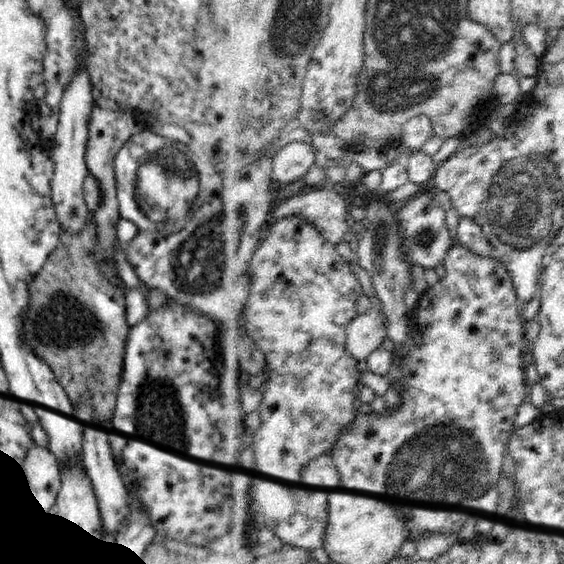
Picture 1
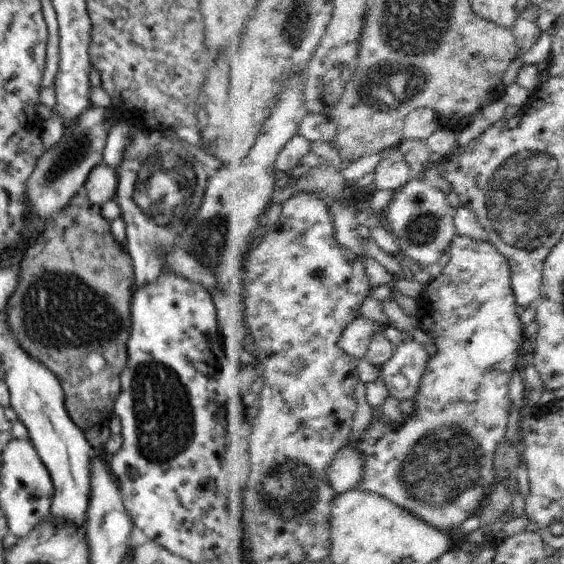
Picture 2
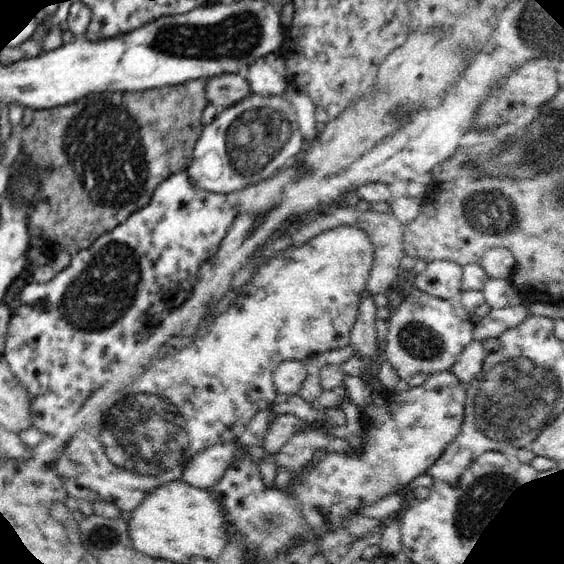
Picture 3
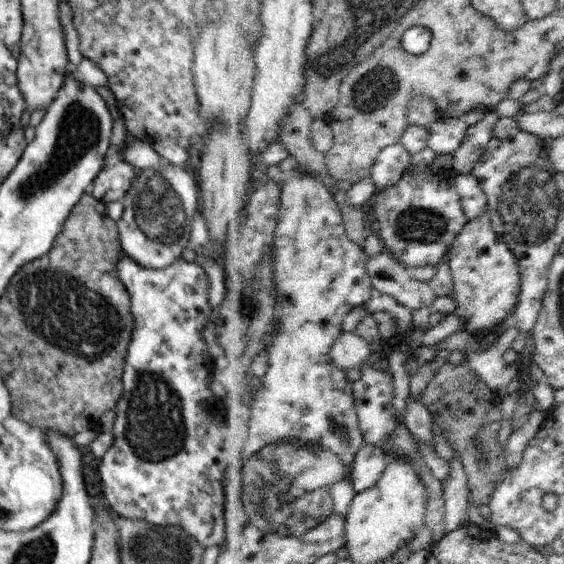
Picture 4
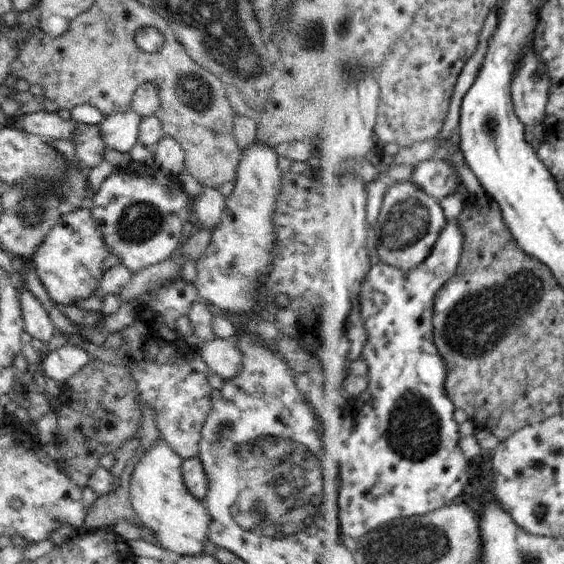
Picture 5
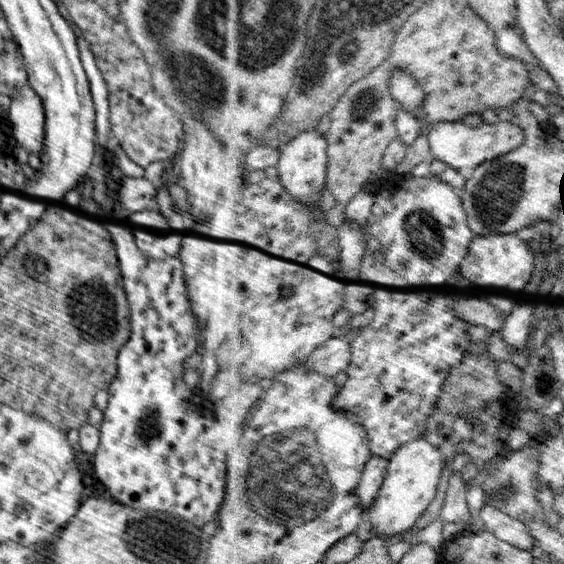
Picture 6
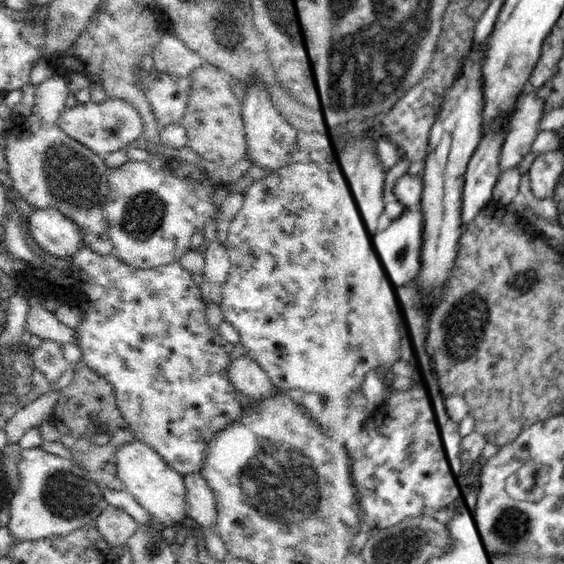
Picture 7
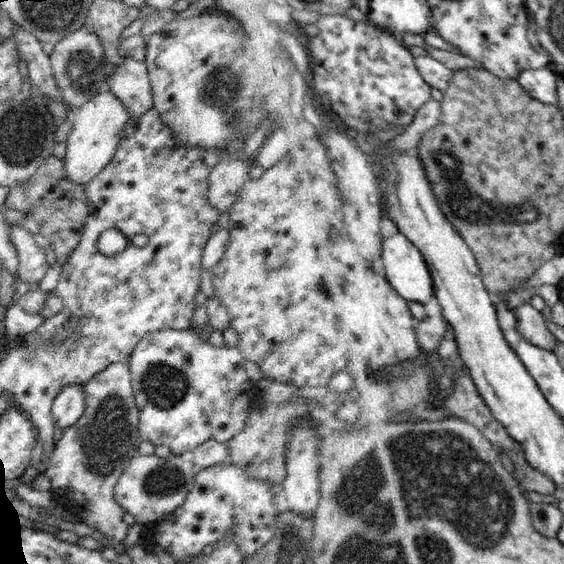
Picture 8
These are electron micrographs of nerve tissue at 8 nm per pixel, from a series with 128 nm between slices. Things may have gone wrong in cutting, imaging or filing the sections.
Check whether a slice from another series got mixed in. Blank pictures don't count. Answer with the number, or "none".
none

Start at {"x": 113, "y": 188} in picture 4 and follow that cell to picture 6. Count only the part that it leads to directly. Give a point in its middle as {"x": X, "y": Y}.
{"x": 137, "y": 194}

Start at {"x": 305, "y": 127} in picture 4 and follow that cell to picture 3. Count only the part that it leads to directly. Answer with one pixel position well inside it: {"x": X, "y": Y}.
{"x": 387, "y": 234}

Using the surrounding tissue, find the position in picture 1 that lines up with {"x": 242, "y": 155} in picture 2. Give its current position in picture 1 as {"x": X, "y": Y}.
{"x": 240, "y": 162}

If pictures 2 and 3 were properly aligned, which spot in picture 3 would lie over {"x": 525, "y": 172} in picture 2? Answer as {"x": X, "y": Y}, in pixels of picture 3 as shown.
{"x": 532, "y": 374}

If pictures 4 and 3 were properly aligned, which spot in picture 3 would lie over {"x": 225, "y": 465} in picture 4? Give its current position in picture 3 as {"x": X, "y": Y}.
{"x": 113, "y": 373}

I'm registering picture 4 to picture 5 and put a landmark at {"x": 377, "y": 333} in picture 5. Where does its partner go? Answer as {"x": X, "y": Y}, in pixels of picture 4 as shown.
{"x": 186, "y": 333}

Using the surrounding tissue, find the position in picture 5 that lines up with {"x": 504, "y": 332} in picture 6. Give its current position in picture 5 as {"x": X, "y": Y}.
{"x": 61, "y": 350}

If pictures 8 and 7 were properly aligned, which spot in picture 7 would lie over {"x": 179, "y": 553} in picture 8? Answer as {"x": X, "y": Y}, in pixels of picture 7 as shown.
{"x": 115, "y": 47}

